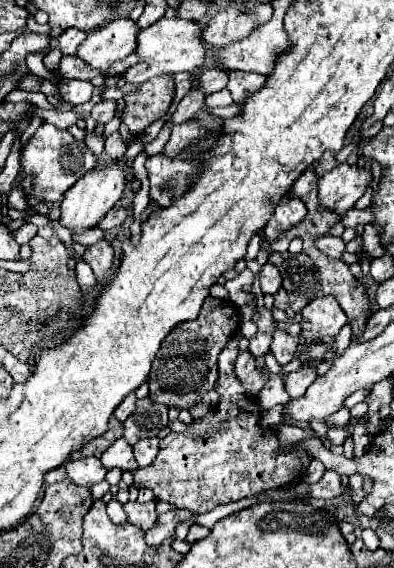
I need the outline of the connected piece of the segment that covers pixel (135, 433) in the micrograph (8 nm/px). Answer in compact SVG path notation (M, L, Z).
M146 396L136 400L136 412L132 412L124 422L124 438L130 446L134 446L142 438L156 436L166 426L168 408L164 404L156 404L150 396Z

